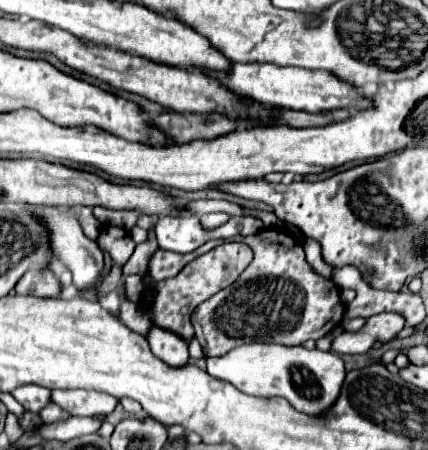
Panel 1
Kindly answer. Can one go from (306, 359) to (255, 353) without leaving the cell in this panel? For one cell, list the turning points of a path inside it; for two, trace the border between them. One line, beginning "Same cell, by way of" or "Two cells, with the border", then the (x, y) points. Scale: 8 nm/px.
Same cell, by way of (280, 357)

